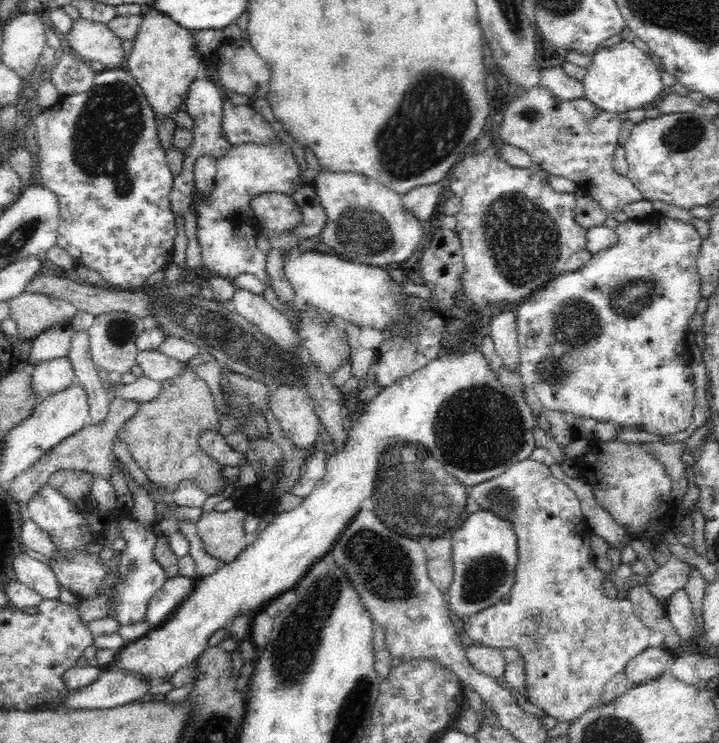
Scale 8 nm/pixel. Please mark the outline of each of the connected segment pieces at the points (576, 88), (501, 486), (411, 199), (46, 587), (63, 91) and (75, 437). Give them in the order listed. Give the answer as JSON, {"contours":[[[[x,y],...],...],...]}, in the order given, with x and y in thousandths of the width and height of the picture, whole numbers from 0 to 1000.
{"contours":[[[[762,89],[759,94],[754,94],[751,114],[783,136],[814,129],[811,112],[800,105],[793,105],[779,89]]],[[[737,615],[720,622],[713,622],[712,627],[698,635],[695,641],[682,643],[682,646],[654,657],[651,670],[654,670],[654,674],[662,676],[668,685],[682,686],[684,690],[711,703],[711,708],[715,708],[718,725],[720,725],[720,729],[718,729],[718,734],[720,734],[720,756],[716,759],[716,777],[713,778],[712,791],[707,795],[702,810],[683,814],[680,818],[668,821],[658,829],[643,833],[644,848],[647,848],[651,859],[659,861],[662,867],[680,869],[682,872],[697,872],[698,875],[702,872],[716,872],[722,875],[723,883],[729,887],[730,894],[730,938],[733,943],[752,953],[758,961],[772,966],[775,972],[800,970],[816,956],[839,946],[837,934],[844,918],[848,917],[855,907],[868,907],[873,890],[879,888],[886,880],[890,880],[904,869],[901,861],[904,861],[907,848],[901,847],[885,828],[876,809],[872,806],[861,808],[860,805],[853,808],[853,805],[847,805],[840,798],[837,786],[840,786],[840,781],[848,778],[848,775],[846,775],[846,771],[837,773],[837,767],[826,759],[823,747],[821,746],[821,729],[818,725],[823,715],[819,712],[812,692],[808,689],[808,677],[801,669],[798,659],[796,659],[790,651],[786,651],[782,646],[773,643],[773,641],[769,641],[762,627],[758,627],[752,622],[745,622],[745,619]]],[[[609,246],[599,249],[577,250],[558,264],[562,280],[572,285],[580,295],[595,296],[609,289],[615,250]]],[[[22,743],[15,758],[21,778],[31,786],[49,794],[60,806],[85,810],[81,794],[83,786],[67,760],[31,743]]],[[[88,61],[81,70],[79,86],[74,90],[71,109],[83,132],[120,124],[134,102],[125,86],[104,78],[103,71],[96,62]]],[[[154,536],[152,553],[147,563],[138,572],[120,572],[108,581],[95,587],[92,592],[83,594],[75,599],[64,611],[60,611],[42,630],[35,631],[26,641],[15,647],[14,669],[19,669],[22,678],[35,684],[38,677],[45,673],[47,665],[67,650],[68,642],[81,633],[103,633],[128,635],[128,639],[142,641],[146,646],[154,649],[154,637],[157,633],[156,616],[159,616],[159,591],[163,581],[172,573],[177,565],[181,565],[195,542],[181,537]]]]}

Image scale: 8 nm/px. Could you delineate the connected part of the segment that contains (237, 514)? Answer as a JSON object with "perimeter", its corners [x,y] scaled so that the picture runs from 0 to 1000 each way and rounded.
{"perimeter":[[[325,681],[317,689],[289,689],[271,703],[281,736],[287,744],[306,754],[323,756],[350,728],[342,719],[339,699],[345,690]]]}

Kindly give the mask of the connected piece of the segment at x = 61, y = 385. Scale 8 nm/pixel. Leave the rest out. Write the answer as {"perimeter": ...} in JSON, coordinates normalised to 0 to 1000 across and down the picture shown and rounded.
{"perimeter":[[[93,479],[53,487],[43,497],[43,521],[56,538],[83,525],[92,525],[106,515],[104,511],[104,501]]]}

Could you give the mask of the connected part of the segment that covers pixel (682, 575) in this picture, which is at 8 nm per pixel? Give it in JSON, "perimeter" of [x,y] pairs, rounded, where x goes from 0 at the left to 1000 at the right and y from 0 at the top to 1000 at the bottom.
{"perimeter":[[[937,750],[912,769],[905,770],[898,777],[897,787],[904,799],[908,799],[908,805],[915,805],[918,812],[926,810],[930,802],[935,802],[957,783],[962,762],[967,763],[958,756]]]}

